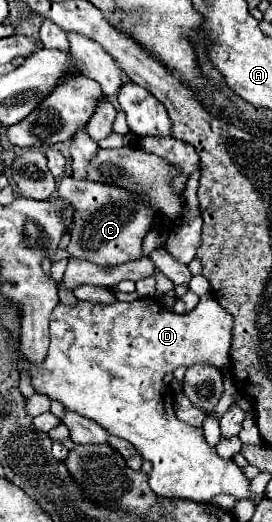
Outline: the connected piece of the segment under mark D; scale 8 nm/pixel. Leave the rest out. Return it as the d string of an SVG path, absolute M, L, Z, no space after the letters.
M202 295L196 309L186 315L168 311L152 297L136 299L132 303L116 301L112 305L78 301L78 305L68 307L58 303L50 317L50 349L44 365L36 367L26 361L26 367L32 375L36 391L48 395L50 399L58 399L66 409L100 423L108 433L130 441L142 459L152 463L148 485L156 495L180 497L196 503L210 503L218 495L256 499L250 491L250 479L244 477L242 469L232 459L222 459L216 449L206 443L202 429L182 423L172 409L172 395L162 395L162 391L172 391L164 383L166 373L194 363L212 363L222 369L230 361L232 323L234 317L212 295Z

